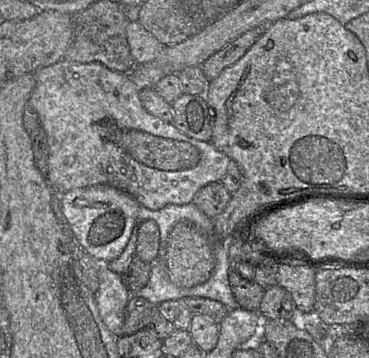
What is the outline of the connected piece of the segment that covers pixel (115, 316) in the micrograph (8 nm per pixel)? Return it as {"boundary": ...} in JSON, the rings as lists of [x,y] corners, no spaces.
{"boundary":[[[102,265],[95,302],[105,326],[117,337],[123,335],[124,311],[130,297],[131,292],[121,274],[111,271],[108,265]]]}

